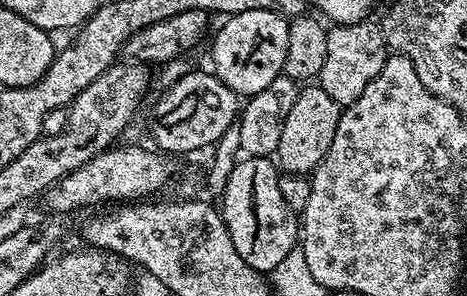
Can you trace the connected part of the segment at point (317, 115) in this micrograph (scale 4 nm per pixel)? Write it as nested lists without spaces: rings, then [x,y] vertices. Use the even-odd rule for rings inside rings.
[[[317,83],[299,88],[296,103],[292,103],[284,119],[284,131],[280,131],[276,161],[282,173],[313,174],[324,155],[328,155],[328,147],[332,147],[332,135],[336,135],[342,110],[343,106],[338,105],[336,99],[332,99],[332,95],[328,95],[328,91],[321,89]]]

